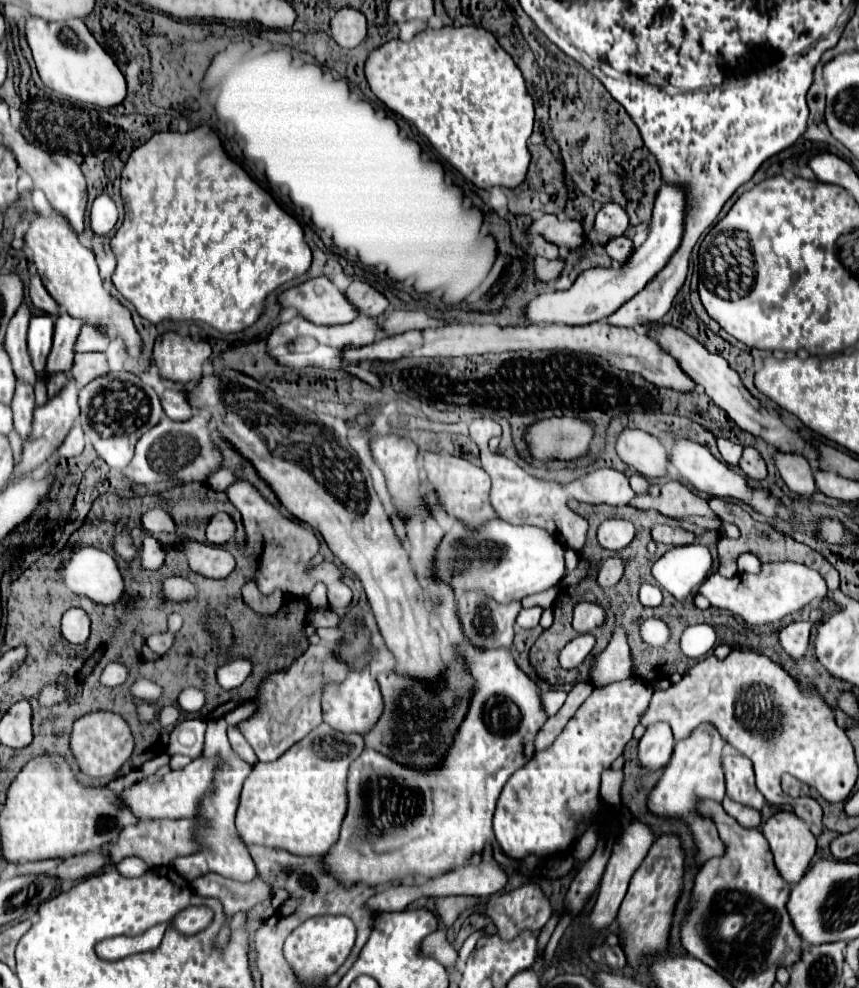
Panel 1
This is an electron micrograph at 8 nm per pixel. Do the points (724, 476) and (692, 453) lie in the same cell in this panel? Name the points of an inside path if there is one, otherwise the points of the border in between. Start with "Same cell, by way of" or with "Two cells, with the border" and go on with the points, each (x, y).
Same cell, by way of (707, 465)

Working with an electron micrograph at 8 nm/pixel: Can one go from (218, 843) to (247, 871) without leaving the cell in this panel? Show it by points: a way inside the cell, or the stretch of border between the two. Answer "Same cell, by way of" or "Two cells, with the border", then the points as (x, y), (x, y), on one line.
Same cell, by way of (231, 847)

